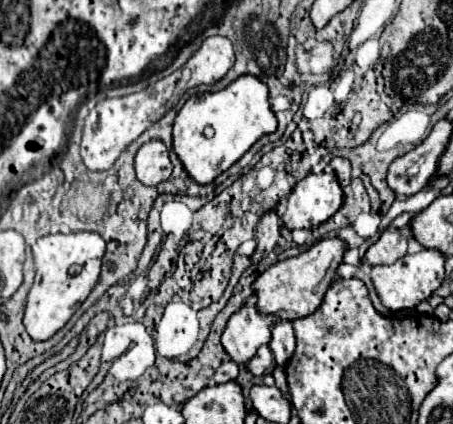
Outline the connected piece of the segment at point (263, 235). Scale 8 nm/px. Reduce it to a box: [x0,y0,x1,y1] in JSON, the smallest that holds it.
[251,213,279,263]

